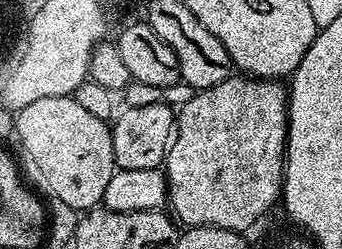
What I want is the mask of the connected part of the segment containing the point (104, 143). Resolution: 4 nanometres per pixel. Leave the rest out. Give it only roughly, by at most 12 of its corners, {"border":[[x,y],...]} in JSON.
{"border":[[70,96],[16,112],[52,198],[101,203],[113,133]]}

